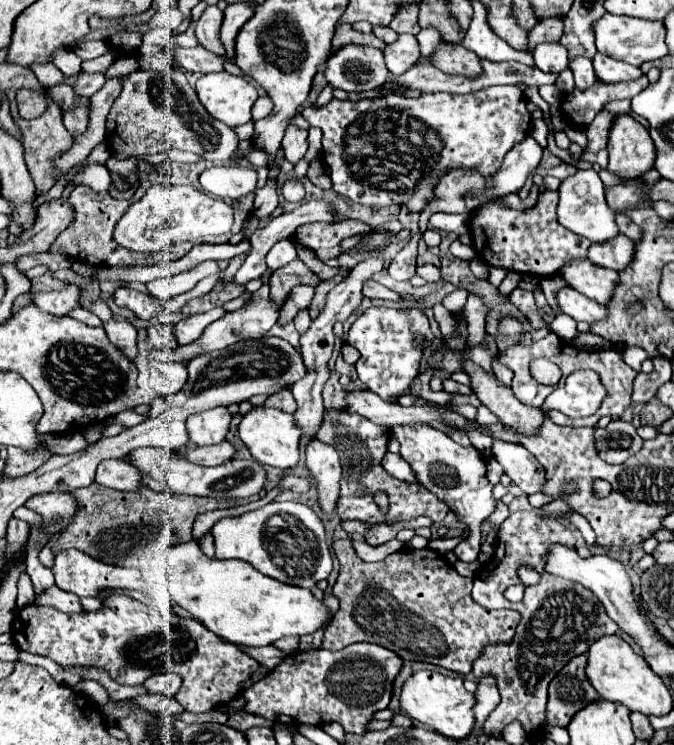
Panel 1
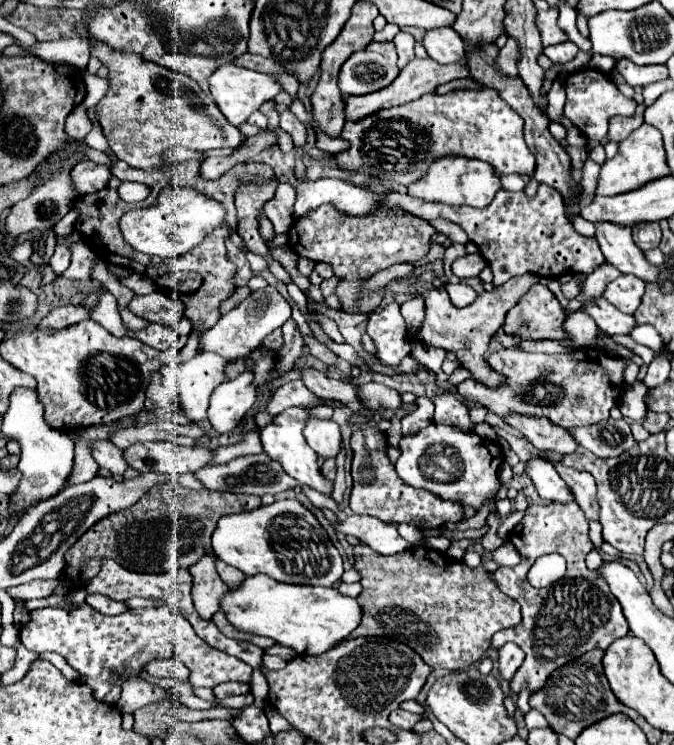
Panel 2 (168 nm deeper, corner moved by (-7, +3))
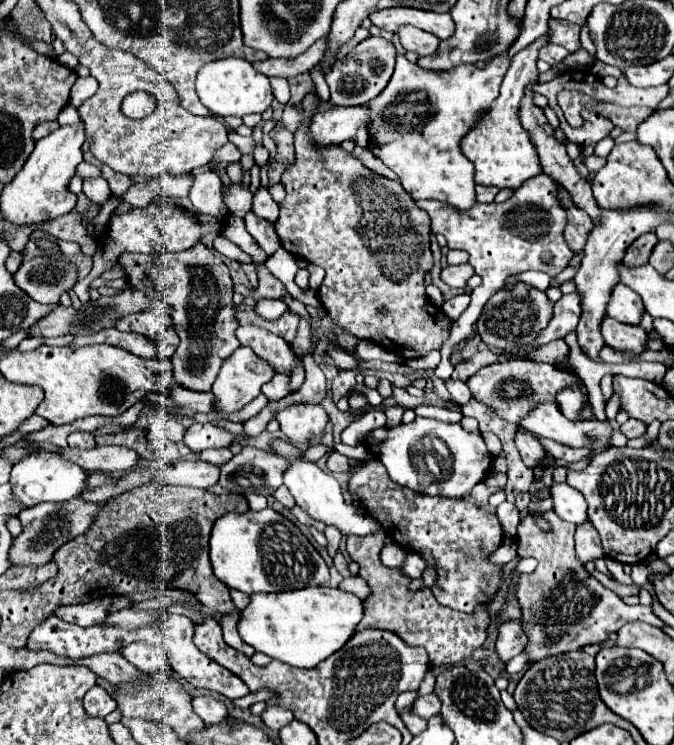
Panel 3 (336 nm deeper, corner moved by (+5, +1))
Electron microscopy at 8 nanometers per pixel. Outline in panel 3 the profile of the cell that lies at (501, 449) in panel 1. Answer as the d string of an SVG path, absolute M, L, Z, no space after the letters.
M560 483L550 487L550 495L554 499L554 509L558 517L562 517L564 521L570 521L574 525L584 525L590 521L588 503L580 491L572 489L566 483Z

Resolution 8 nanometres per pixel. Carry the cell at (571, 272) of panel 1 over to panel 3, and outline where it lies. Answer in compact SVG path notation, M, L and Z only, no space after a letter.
M622 283L616 285L612 291L612 301L608 303L608 315L626 325L640 325L640 319L644 315L640 295Z

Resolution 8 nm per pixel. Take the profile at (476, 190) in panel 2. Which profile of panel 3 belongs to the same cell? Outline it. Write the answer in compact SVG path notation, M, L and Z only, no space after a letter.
M398 55L396 69L386 85L386 89L372 101L366 103L370 107L368 113L368 137L370 151L378 157L386 167L390 167L398 177L404 189L418 199L438 199L456 209L470 209L474 199L474 165L462 155L460 141L464 133L472 131L480 117L488 113L492 101L500 95L500 85L510 67L510 59L506 55L498 55L486 63L486 67L476 65L460 65L452 71L430 71L422 69L416 63L410 63L404 55Z

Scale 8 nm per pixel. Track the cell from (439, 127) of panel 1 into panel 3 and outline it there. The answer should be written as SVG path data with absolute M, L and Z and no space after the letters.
M546 31L542 37L538 37L532 45L522 49L512 57L512 65L504 77L500 97L492 103L492 109L480 119L480 125L472 129L462 141L462 153L476 165L476 183L490 185L498 189L518 189L524 181L536 177L542 173L542 165L536 153L536 147L530 141L528 131L520 123L520 99L524 97L524 89L530 83L538 81L538 49L546 45L550 39L550 33Z

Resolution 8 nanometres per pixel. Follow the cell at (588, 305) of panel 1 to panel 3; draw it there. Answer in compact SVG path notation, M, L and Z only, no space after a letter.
M606 317L604 325L602 325L602 333L604 333L606 345L610 345L618 351L628 351L632 355L632 359L646 351L648 333L642 327L624 325L612 317Z

